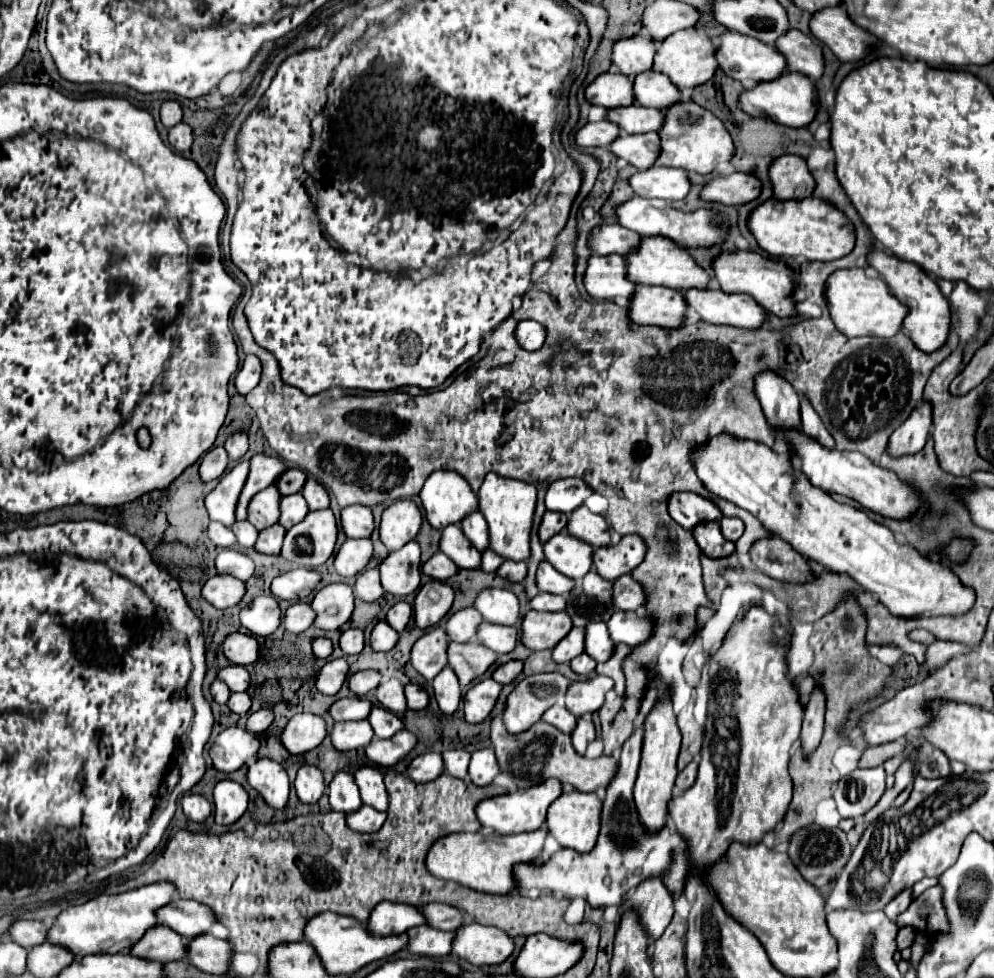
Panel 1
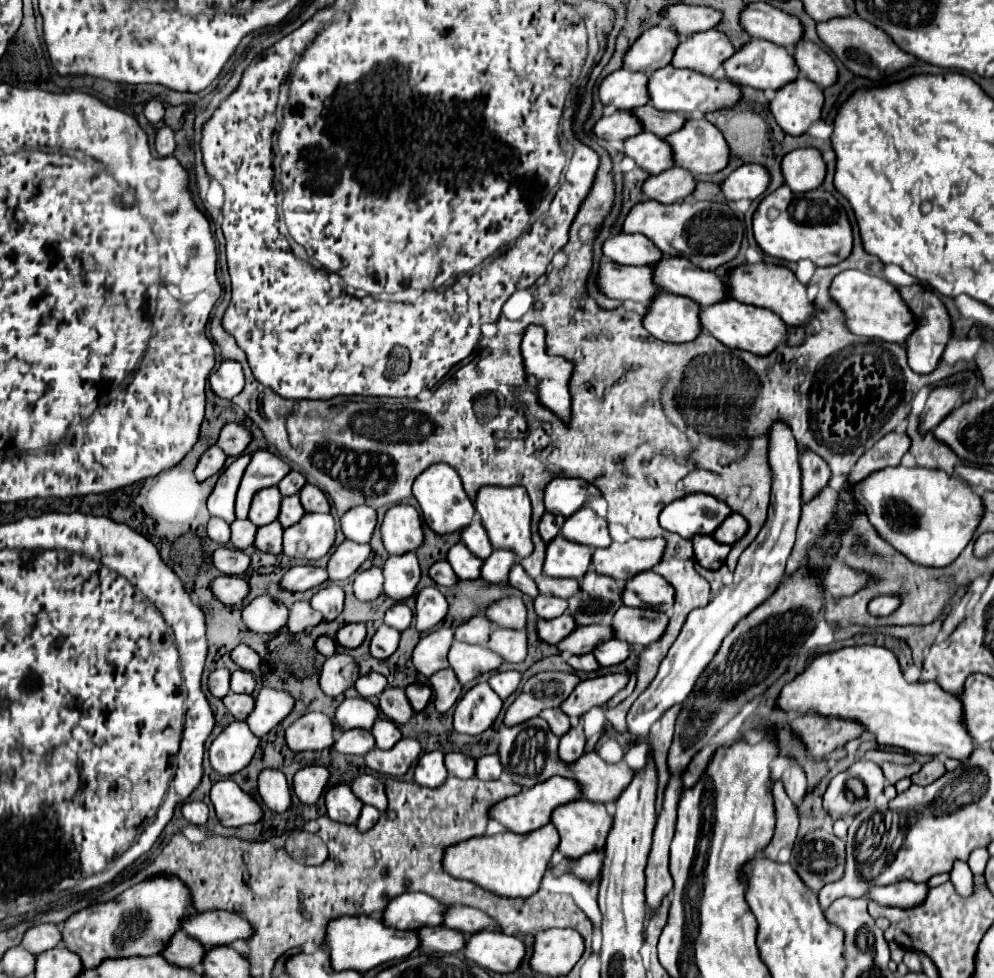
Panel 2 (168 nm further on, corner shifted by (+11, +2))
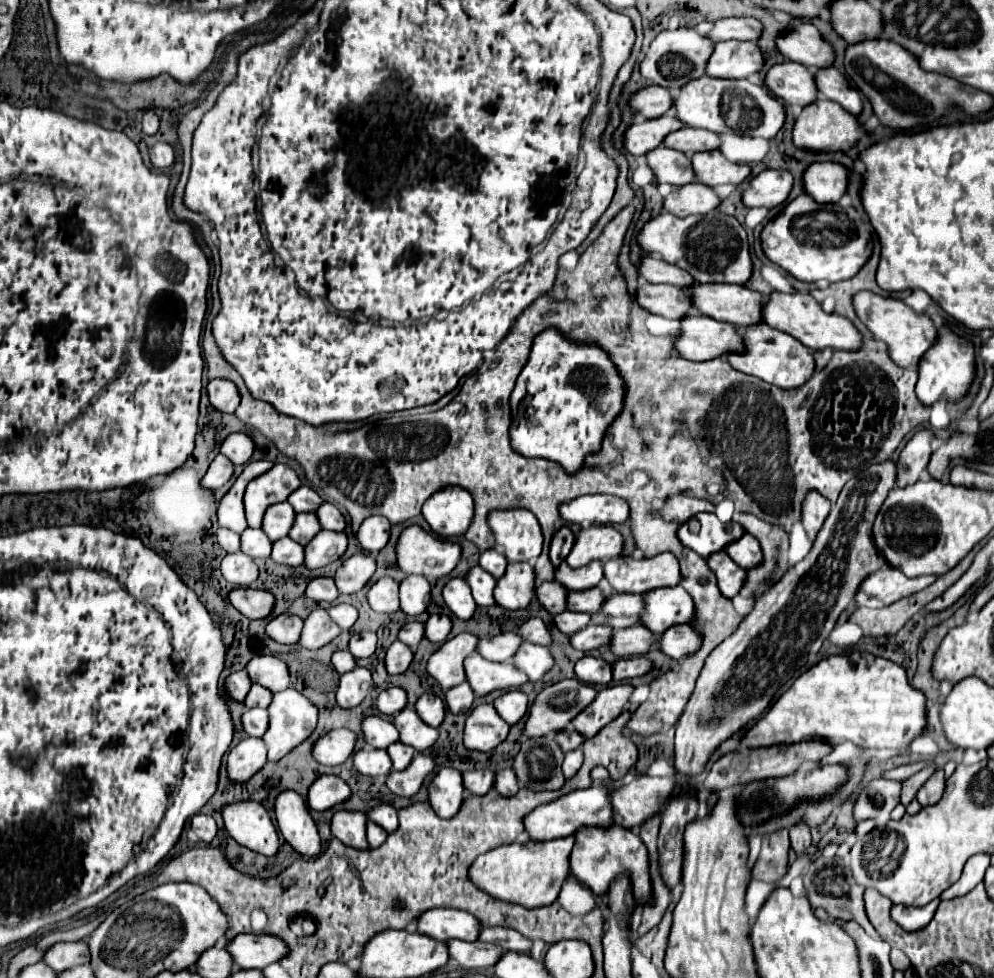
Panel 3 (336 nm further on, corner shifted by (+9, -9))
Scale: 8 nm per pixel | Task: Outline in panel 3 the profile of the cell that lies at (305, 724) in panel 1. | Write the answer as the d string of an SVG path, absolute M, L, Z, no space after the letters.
M334 729L314 745L314 757L322 765L342 765L352 755L358 735L350 729Z

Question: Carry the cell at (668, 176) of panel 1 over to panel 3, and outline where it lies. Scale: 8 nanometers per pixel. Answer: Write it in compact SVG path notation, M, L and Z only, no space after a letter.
M688 183L680 187L678 195L668 195L664 201L664 209L678 217L688 215L706 215L714 209L718 209L722 199L716 195L716 191L702 183Z

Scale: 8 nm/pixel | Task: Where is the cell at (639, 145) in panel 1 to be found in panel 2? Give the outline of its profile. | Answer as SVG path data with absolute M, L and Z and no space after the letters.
M640 132L624 140L622 152L648 174L658 174L672 166L672 150L652 132Z

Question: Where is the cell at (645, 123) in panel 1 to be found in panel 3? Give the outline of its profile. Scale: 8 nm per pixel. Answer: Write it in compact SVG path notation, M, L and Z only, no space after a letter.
M684 127L682 131L670 133L666 137L664 145L670 147L670 149L678 149L678 151L682 151L690 157L698 151L720 149L722 141L716 133L710 133L710 131L704 131L704 129L694 129L694 127Z

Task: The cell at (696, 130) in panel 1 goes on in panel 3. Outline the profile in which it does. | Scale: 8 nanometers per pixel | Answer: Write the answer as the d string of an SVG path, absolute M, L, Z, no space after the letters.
M704 151L698 155L692 155L692 165L698 181L710 187L716 187L722 183L730 183L736 187L752 173L748 165L730 163L720 151Z

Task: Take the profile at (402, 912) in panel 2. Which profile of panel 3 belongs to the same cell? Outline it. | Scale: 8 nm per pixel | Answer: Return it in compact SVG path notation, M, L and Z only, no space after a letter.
M430 909L418 919L418 931L424 935L434 935L434 939L462 939L476 941L482 923L468 911L458 909Z

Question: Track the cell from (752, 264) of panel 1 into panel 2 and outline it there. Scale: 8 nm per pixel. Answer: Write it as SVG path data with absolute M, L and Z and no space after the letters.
M766 262L740 264L740 266L728 270L724 284L726 284L728 296L732 296L740 302L746 302L746 304L756 304L756 306L772 310L788 326L806 324L810 314L814 314L814 304L808 302L808 298L806 298L806 286L800 284L798 278L794 276L794 272L788 270L786 266L766 264Z

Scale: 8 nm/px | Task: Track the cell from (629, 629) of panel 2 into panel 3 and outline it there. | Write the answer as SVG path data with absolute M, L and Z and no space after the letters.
M690 625L670 627L670 631L666 631L666 635L660 637L662 653L670 655L676 661L694 655L700 647L702 647L702 635L698 635L698 631Z

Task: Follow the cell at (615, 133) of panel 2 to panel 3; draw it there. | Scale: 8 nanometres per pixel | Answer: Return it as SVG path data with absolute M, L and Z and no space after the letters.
M670 109L670 113L658 119L634 123L624 135L624 145L632 155L646 155L648 151L660 147L668 133L678 131L682 127L686 125L676 117L674 109Z

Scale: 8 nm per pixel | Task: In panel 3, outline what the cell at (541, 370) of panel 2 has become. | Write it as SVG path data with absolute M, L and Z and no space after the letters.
M548 327L536 335L526 367L522 369L510 397L510 445L522 457L540 457L560 463L560 467L574 475L584 467L584 459L602 449L602 439L614 419L624 407L624 379L608 353L598 343L584 343L566 337L562 331Z

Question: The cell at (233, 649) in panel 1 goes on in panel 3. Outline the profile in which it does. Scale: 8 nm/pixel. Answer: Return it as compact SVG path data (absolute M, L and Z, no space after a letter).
M258 657L258 659L252 659L248 665L246 665L246 671L250 675L250 679L274 693L278 691L284 691L290 687L290 671L288 671L288 665L284 661L280 661L278 657Z

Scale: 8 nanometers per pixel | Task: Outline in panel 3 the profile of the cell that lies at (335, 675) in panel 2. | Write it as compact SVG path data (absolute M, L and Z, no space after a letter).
M356 667L354 671L340 677L340 687L336 693L338 705L344 709L358 707L374 689L372 673L366 667Z

